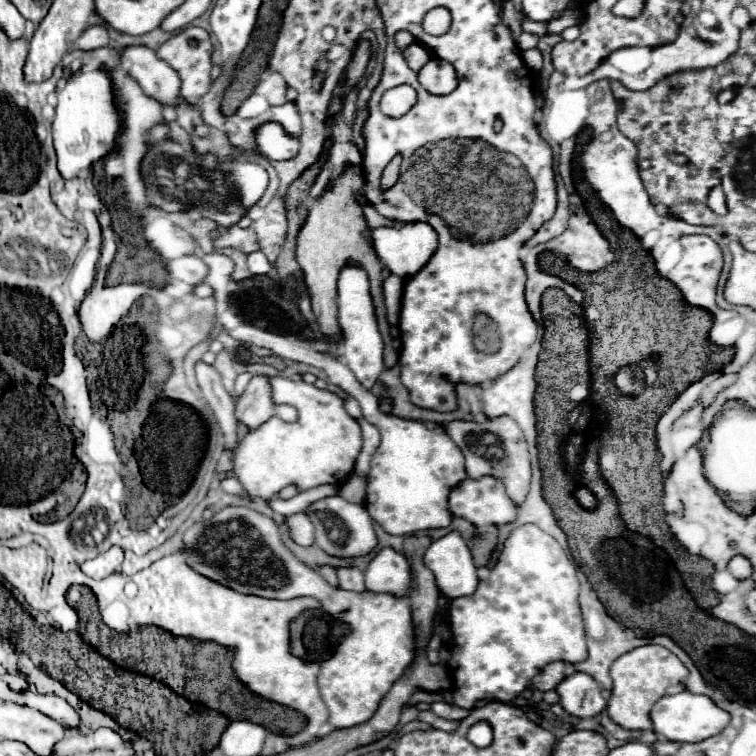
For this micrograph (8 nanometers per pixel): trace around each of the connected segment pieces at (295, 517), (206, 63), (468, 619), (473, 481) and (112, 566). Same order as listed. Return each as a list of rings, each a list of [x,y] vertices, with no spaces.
[[[304,512],[300,514],[292,514],[286,518],[286,524],[290,528],[290,536],[302,544],[302,546],[310,546],[314,542],[314,526],[312,522],[308,522],[308,518],[304,518]]]
[[[186,28],[182,32],[174,34],[166,44],[162,44],[156,54],[158,54],[158,58],[168,62],[178,72],[178,76],[182,80],[180,98],[184,98],[184,102],[194,104],[200,96],[204,96],[210,90],[210,86],[212,86],[212,78],[210,78],[212,44],[210,44],[210,36],[208,36],[206,30],[202,30],[202,28]]]
[[[524,524],[518,526],[510,532],[510,536],[506,538],[502,552],[498,556],[498,562],[494,564],[494,568],[490,570],[490,576],[486,580],[480,580],[476,592],[468,598],[456,598],[450,602],[450,626],[452,626],[452,646],[450,646],[450,662],[448,668],[454,674],[454,692],[452,692],[452,704],[458,708],[466,708],[472,710],[476,706],[476,702],[480,700],[498,700],[498,702],[512,702],[532,680],[532,674],[536,674],[536,670],[540,670],[540,666],[546,666],[548,662],[554,660],[564,660],[564,662],[582,662],[584,658],[588,658],[588,650],[586,650],[586,636],[584,636],[584,624],[582,624],[582,614],[580,614],[580,606],[576,602],[578,598],[578,578],[576,578],[576,564],[570,560],[570,556],[560,548],[560,544],[548,536],[546,532],[542,532],[538,526],[534,524]]]
[[[466,478],[448,494],[448,506],[454,516],[462,516],[476,526],[506,524],[516,518],[516,504],[506,496],[498,478]]]
[[[112,546],[110,550],[106,550],[104,554],[98,554],[92,560],[86,560],[82,564],[82,572],[88,574],[94,580],[102,580],[108,578],[110,574],[114,574],[118,570],[118,566],[124,560],[124,552],[120,546]]]

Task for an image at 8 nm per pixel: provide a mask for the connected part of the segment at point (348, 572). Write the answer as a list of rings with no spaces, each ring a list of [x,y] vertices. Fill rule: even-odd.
[[[342,566],[342,568],[336,568],[336,574],[338,574],[338,582],[340,582],[340,588],[344,590],[366,590],[364,588],[364,572],[358,570],[356,566]]]

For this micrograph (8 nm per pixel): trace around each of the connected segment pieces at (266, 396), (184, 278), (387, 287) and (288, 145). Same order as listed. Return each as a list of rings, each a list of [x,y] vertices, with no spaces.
[[[252,376],[246,392],[240,396],[236,404],[236,418],[238,422],[246,424],[248,430],[256,430],[258,426],[262,426],[278,414],[270,398],[268,382],[264,382],[264,378],[266,376]]]
[[[182,256],[182,258],[170,260],[166,264],[166,268],[168,268],[172,278],[176,278],[180,282],[186,282],[190,286],[200,284],[206,278],[206,272],[208,272],[206,264],[196,256]]]
[[[390,274],[384,280],[382,290],[384,290],[384,306],[386,306],[388,322],[392,326],[396,326],[398,316],[400,316],[400,300],[402,300],[402,278],[396,274]]]
[[[274,122],[260,128],[256,142],[262,154],[266,154],[270,160],[292,160],[300,150],[298,138],[288,138],[288,134],[284,134],[284,130],[280,130],[280,126]]]

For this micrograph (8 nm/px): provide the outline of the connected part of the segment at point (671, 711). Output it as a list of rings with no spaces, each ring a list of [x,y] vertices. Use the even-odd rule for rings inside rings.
[[[682,690],[678,694],[660,698],[650,710],[650,720],[652,720],[652,730],[658,736],[662,736],[670,742],[694,744],[694,742],[702,742],[706,738],[720,734],[728,726],[730,714],[720,710],[708,696],[696,696],[696,694]]]

